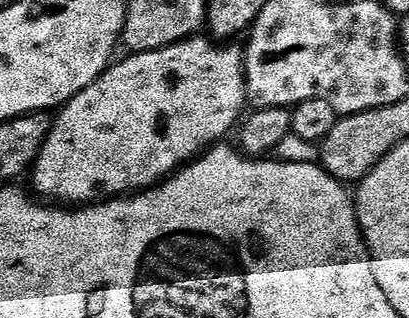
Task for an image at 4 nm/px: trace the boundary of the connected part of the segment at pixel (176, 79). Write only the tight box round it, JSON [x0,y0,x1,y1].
[30,36,246,206]

